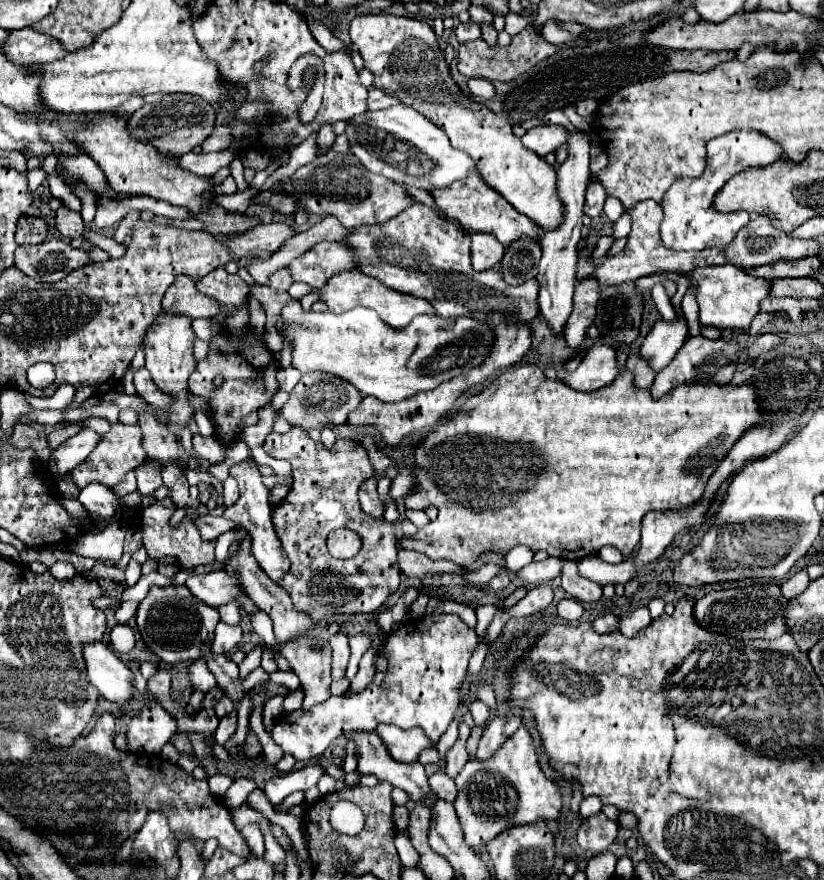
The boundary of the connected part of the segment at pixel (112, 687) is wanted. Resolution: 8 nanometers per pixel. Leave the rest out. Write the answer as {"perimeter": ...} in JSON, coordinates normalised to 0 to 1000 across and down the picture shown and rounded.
{"perimeter":[[[104,731],[100,742],[107,769],[126,794],[148,801],[163,792],[165,781],[160,763],[133,740],[129,731]]]}

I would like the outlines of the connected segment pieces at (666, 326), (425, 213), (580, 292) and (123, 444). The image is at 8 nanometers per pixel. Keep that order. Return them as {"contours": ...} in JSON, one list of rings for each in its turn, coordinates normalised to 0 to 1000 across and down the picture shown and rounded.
{"contours":[[[[823,358],[818,365],[801,363],[782,385],[777,401],[786,408],[794,422],[801,422],[820,406],[835,383],[837,372],[828,358]]],[[[512,231],[495,235],[481,249],[473,249],[473,251],[466,251],[459,256],[439,256],[439,258],[430,260],[430,265],[420,272],[420,276],[425,276],[427,288],[432,290],[430,294],[434,299],[434,306],[442,313],[461,317],[464,322],[468,322],[478,331],[519,340],[534,360],[551,363],[551,360],[566,358],[566,360],[580,363],[592,369],[597,369],[597,367],[600,369],[602,367],[646,369],[646,365],[653,358],[653,328],[655,328],[655,324],[650,317],[621,326],[621,324],[612,322],[607,299],[602,299],[600,306],[578,310],[570,301],[570,283],[566,278],[566,265],[556,263],[549,253],[536,251],[532,244],[527,244],[527,240],[522,235],[517,235]]],[[[723,317],[704,319],[697,331],[694,358],[689,360],[689,367],[684,372],[684,385],[689,394],[701,397],[709,390],[711,376],[723,360],[723,344],[726,344],[726,319]]],[[[138,481],[136,488],[133,488],[133,492],[124,494],[124,501],[107,517],[107,522],[87,533],[87,542],[90,542],[90,547],[92,547],[95,553],[102,553],[109,547],[119,547],[119,549],[124,549],[129,553],[138,553],[143,547],[148,547],[148,542],[155,535],[160,535],[163,531],[167,531],[172,524],[175,524],[175,510],[172,510],[170,485],[167,483],[155,485],[155,483]]]]}

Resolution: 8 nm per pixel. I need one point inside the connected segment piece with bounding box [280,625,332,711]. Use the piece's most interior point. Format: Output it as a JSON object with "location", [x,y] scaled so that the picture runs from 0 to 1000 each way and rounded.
{"location":[375,747]}

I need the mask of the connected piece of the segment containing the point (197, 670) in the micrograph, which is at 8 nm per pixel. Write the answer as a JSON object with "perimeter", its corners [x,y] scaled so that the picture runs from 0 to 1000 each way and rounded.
{"perimeter":[[[238,749],[235,753],[231,753],[228,756],[228,767],[231,767],[233,780],[249,788],[263,777],[260,767],[252,763],[248,749]]]}

